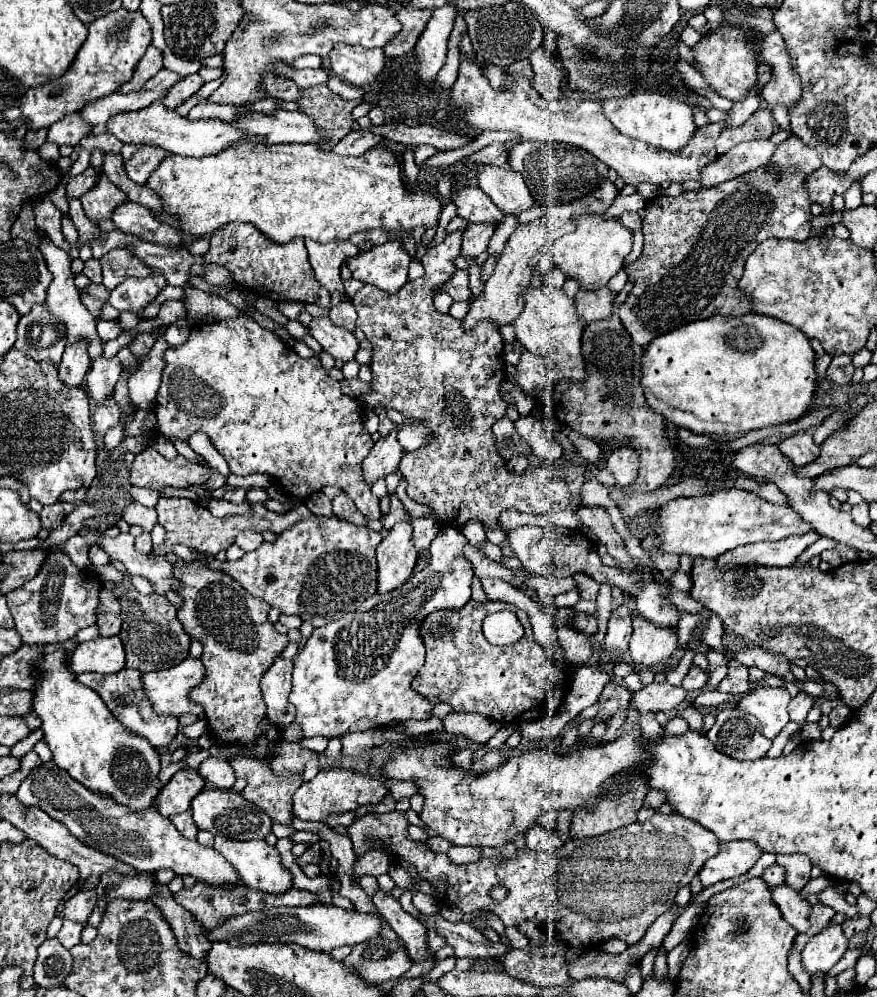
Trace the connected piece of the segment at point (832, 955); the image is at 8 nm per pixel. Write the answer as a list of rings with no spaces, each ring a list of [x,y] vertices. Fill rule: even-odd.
[[[827,925],[821,933],[813,935],[803,949],[803,965],[813,975],[817,971],[829,971],[847,951],[849,943],[841,925]]]

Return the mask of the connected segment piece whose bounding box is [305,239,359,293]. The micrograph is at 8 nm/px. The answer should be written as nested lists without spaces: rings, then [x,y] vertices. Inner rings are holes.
[[[305,239],[305,247],[317,281],[329,293],[335,293],[335,291],[343,293],[343,281],[339,275],[341,265],[347,261],[347,257],[355,257],[359,249],[351,241],[331,241],[321,245],[311,239]]]

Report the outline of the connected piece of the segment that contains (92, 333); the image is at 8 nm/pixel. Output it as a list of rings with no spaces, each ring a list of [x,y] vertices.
[[[39,231],[39,235],[41,235],[41,245],[39,245],[39,249],[41,249],[41,253],[43,253],[45,261],[47,261],[49,271],[53,273],[53,281],[51,281],[51,285],[49,285],[49,291],[47,291],[47,301],[45,301],[45,305],[47,305],[47,309],[49,309],[55,317],[59,317],[59,319],[65,323],[69,343],[75,343],[75,341],[79,341],[79,339],[89,339],[89,357],[95,359],[95,357],[99,357],[99,355],[103,353],[103,341],[99,339],[97,329],[95,329],[97,321],[95,321],[93,315],[85,309],[85,305],[83,305],[81,299],[79,299],[79,291],[77,291],[75,285],[73,285],[73,275],[71,275],[71,269],[69,269],[71,261],[69,261],[69,257],[67,257],[67,253],[61,251],[59,247],[55,247],[53,241],[51,241],[43,231]]]

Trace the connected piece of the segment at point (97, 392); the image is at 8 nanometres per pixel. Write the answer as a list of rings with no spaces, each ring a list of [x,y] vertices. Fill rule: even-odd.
[[[99,357],[99,361],[91,363],[91,371],[87,375],[87,389],[95,403],[105,403],[105,397],[119,381],[121,371],[123,367],[117,357]]]

